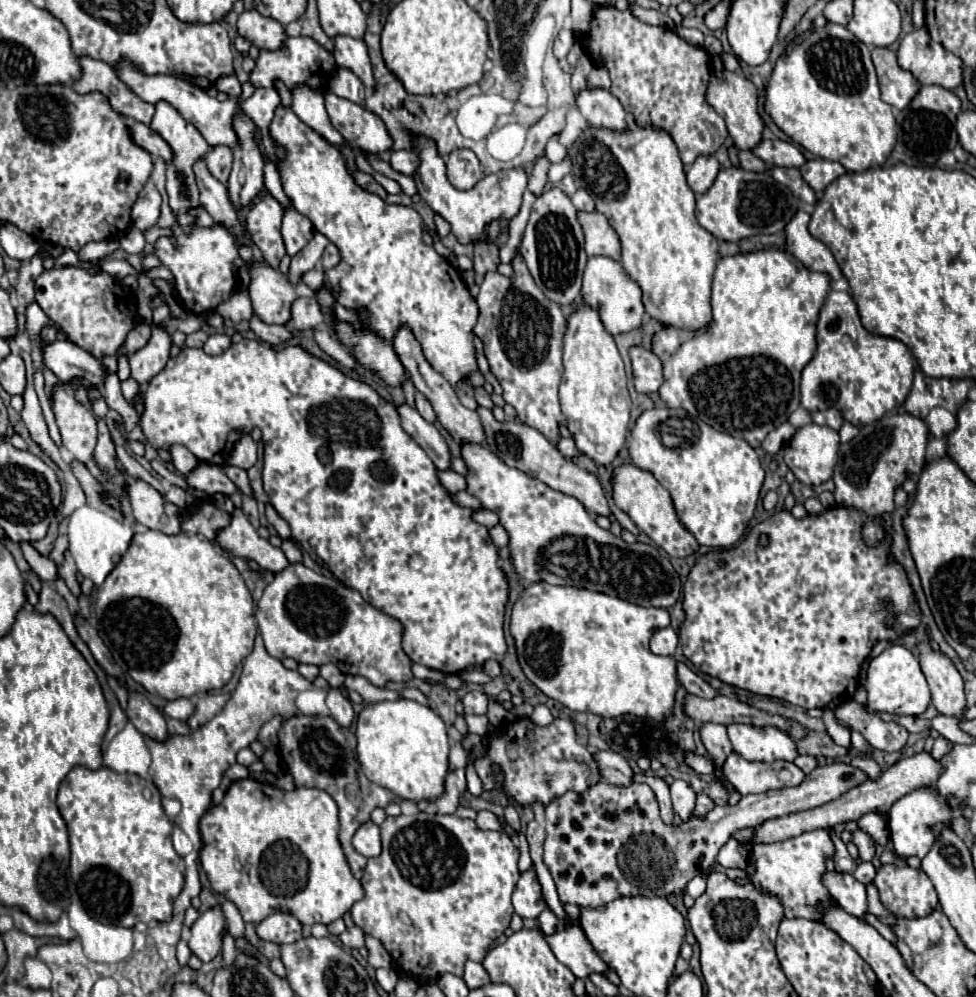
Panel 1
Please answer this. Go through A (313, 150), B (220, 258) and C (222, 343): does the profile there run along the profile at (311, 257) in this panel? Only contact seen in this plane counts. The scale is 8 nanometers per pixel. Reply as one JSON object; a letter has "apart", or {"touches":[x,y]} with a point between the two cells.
{"A":{"touches":[324,235]},"B":"apart","C":"apart"}

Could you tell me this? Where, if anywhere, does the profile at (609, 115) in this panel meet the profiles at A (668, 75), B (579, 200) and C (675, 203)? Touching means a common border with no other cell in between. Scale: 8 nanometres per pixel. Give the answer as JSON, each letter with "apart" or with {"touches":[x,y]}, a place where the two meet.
{"A":{"touches":[619,100]},"B":"apart","C":{"touches":[608,127]}}

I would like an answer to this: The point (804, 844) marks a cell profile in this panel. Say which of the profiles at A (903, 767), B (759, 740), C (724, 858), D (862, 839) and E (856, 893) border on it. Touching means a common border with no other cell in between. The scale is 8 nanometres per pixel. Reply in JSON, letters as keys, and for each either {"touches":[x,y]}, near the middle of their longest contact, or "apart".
{"A":{"touches":[791,836]},"B":"apart","C":{"touches":[748,853]},"D":"apart","E":{"touches":[826,886]}}

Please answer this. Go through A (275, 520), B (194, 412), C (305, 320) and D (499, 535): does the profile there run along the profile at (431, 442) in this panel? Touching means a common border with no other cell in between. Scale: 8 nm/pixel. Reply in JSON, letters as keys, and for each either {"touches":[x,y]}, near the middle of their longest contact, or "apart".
{"A":"apart","B":{"touches":[415,440]},"C":"apart","D":"apart"}

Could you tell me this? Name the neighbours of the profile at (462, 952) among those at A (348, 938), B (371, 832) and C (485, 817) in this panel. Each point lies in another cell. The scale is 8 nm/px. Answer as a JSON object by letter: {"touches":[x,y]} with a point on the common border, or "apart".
{"A":{"touches":[360,928]},"B":{"touches":[381,844]},"C":{"touches":[485,829]}}

